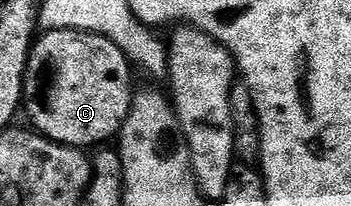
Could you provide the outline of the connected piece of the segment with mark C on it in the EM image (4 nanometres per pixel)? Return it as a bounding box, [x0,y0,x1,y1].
[23,29,135,149]

